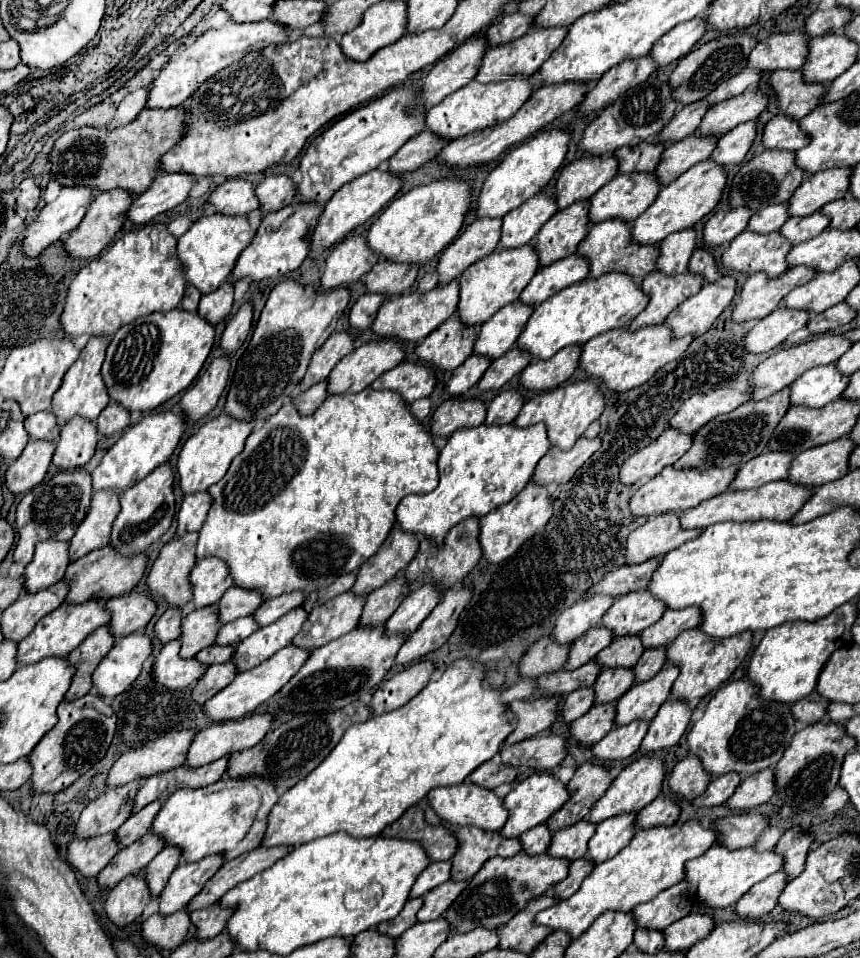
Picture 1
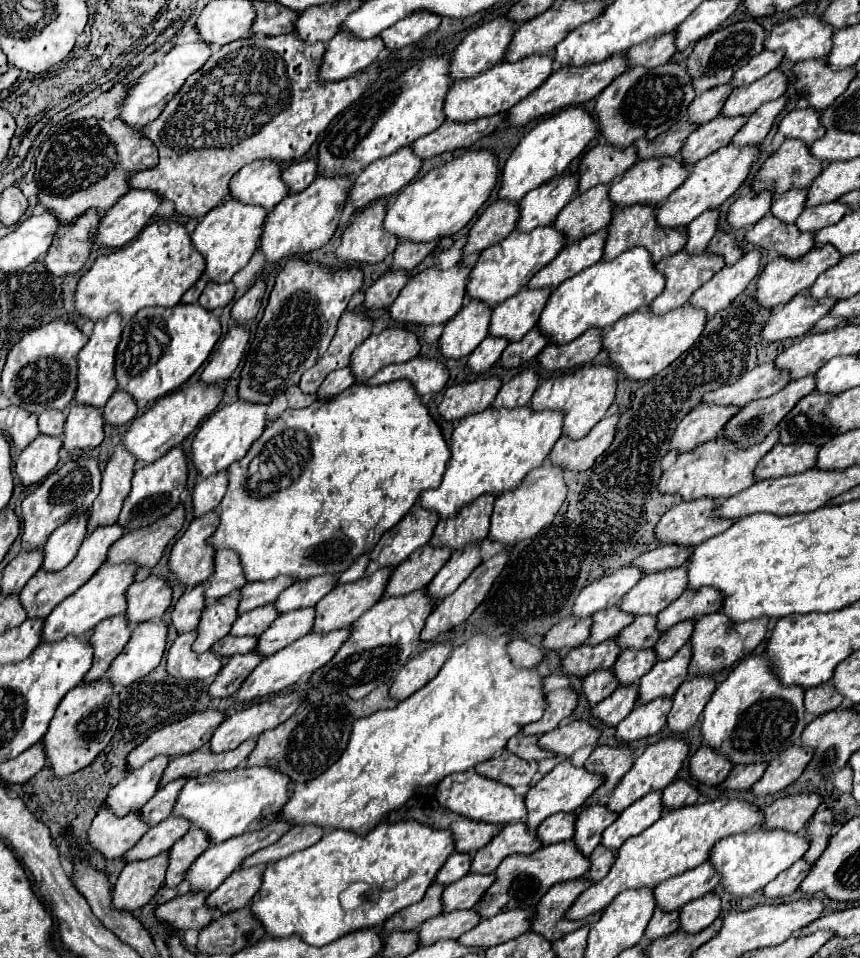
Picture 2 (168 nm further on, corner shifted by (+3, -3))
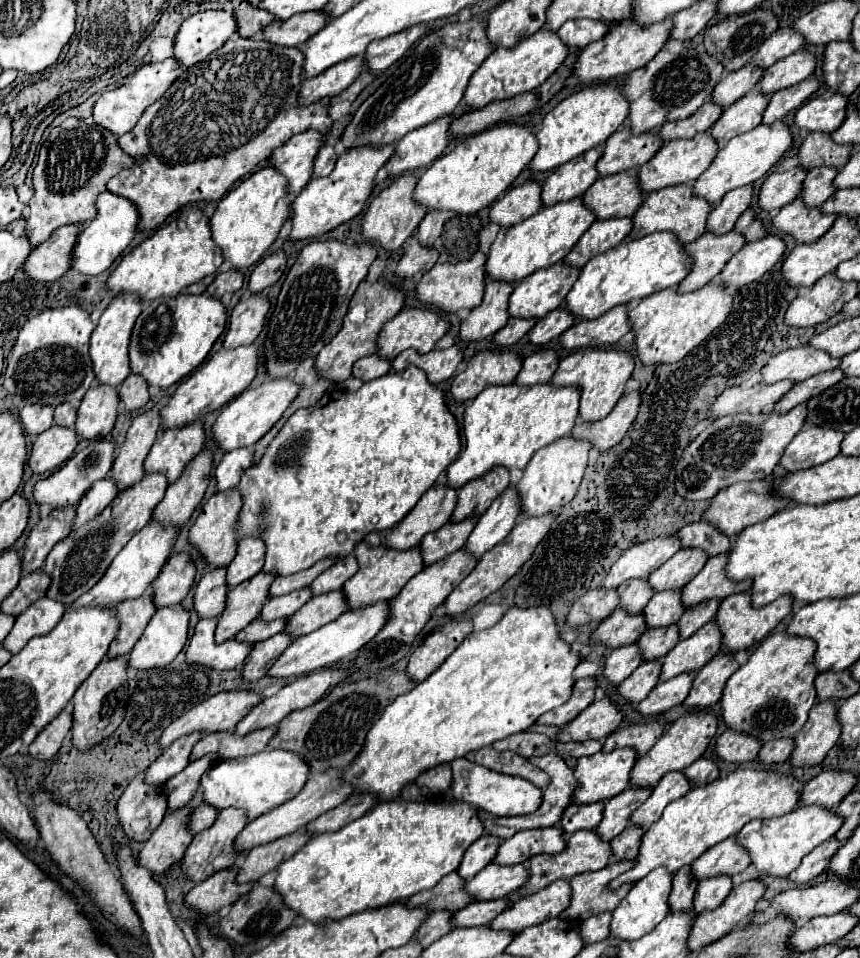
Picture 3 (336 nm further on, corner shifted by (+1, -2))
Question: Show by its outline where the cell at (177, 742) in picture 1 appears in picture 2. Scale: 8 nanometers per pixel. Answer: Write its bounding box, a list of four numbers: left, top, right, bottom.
[128,710,226,770]

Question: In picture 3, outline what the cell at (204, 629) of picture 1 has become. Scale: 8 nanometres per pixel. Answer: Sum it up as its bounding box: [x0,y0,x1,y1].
[214,571,274,643]

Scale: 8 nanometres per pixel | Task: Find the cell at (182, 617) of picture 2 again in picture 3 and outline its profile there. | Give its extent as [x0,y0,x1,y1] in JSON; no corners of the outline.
[192,567,226,619]

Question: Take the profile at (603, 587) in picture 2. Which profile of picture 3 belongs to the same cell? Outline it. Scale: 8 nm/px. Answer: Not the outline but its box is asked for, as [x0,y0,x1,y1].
[600,535,680,589]

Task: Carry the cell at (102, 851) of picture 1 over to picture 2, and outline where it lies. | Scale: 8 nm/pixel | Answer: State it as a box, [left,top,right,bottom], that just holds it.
[88,808,150,858]

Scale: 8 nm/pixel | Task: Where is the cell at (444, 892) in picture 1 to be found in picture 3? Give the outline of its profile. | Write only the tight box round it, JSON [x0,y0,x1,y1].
[464,863,528,901]

